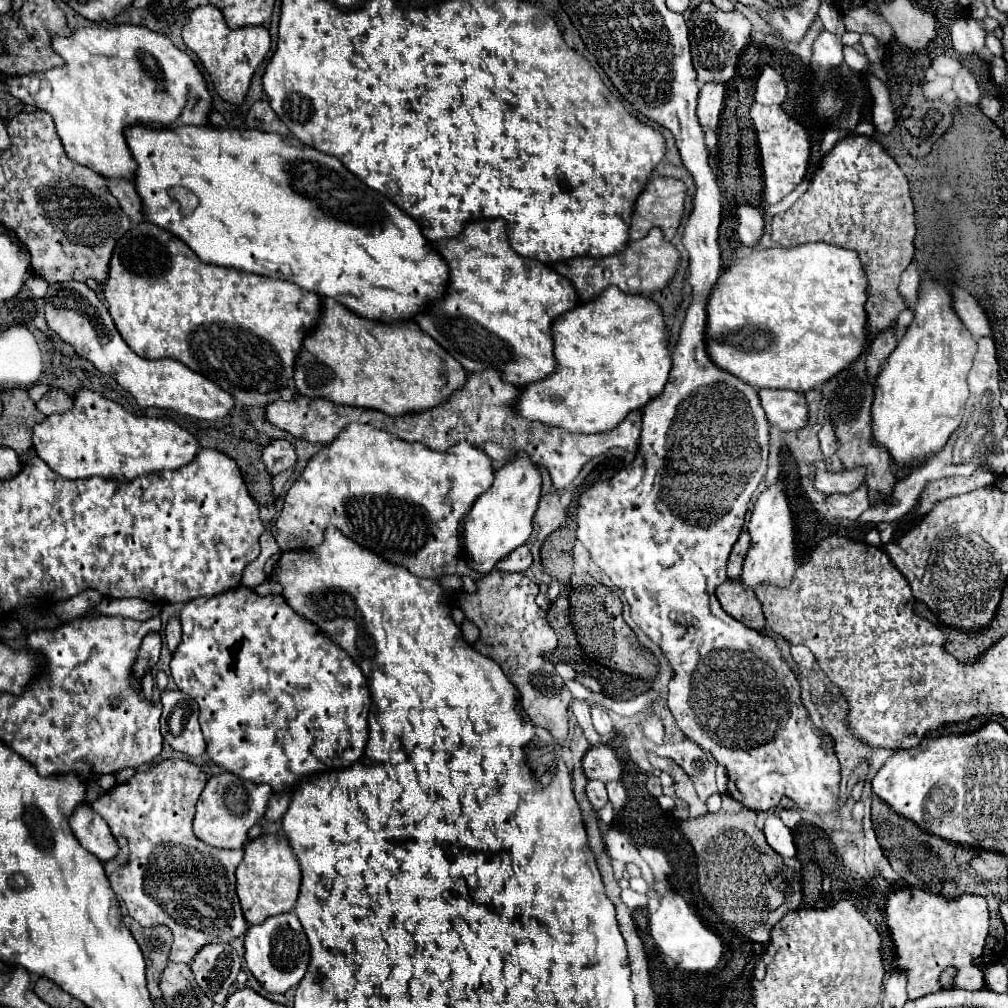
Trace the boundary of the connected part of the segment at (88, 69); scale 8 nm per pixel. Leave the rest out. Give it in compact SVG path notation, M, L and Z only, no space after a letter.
M120 25L114 29L104 27L84 27L78 29L70 37L52 37L54 51L66 61L64 67L54 67L44 73L32 73L22 77L8 77L8 87L14 97L22 103L34 105L42 111L48 111L56 123L58 137L68 153L68 157L84 167L90 167L104 179L130 179L134 181L136 163L128 149L124 131L132 125L150 125L160 123L162 127L170 127L184 109L198 109L198 121L194 125L210 125L206 119L212 111L212 95L204 81L202 71L196 63L166 35L158 35L146 27L136 25Z

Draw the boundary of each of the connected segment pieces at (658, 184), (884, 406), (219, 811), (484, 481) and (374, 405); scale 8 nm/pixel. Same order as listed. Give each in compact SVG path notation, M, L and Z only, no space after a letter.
M652 177L648 187L638 197L630 227L630 241L642 239L650 227L660 227L670 241L684 217L688 187L680 179Z
M924 273L914 321L886 363L882 363L874 383L872 439L874 445L886 447L898 469L920 467L958 429L968 399L966 377L974 355L976 341L956 317L950 291L930 273Z
M232 773L214 775L206 783L206 787L196 803L196 817L194 817L196 837L218 849L244 847L248 841L250 827L254 827L264 817L270 795L272 795L272 789L268 785L254 785Z
M362 423L346 427L336 441L316 453L302 477L290 487L284 509L276 521L276 543L282 551L318 547L328 525L338 527L348 539L374 551L394 565L406 567L416 577L440 579L444 575L468 575L466 561L460 559L458 527L472 503L494 483L490 455L470 441L460 441L440 453L422 443L406 443L394 433Z
M324 299L324 311L316 325L316 329L308 335L302 353L296 361L294 387L302 391L302 395L334 399L334 403L376 409L390 417L404 417L412 413L422 413L432 407L446 403L452 393L464 389L468 379L468 371L454 359L446 349L442 349L430 335L426 335L418 325L412 323L394 323L380 325L376 321L358 317L350 309L338 305L334 299Z

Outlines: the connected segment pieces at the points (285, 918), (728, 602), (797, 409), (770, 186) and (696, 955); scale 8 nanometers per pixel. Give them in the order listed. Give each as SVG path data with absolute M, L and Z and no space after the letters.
M294 911L272 915L264 923L252 925L244 935L244 947L246 947L244 959L250 973L270 993L286 993L290 989L296 989L310 961L308 939Z
M726 581L716 589L716 597L728 615L746 623L750 629L764 631L762 605L752 591L742 589L740 583Z
M758 389L762 407L772 425L782 431L796 431L808 423L808 403L802 393L786 389Z
M754 103L750 109L750 117L756 127L762 173L764 173L764 203L778 203L788 193L796 189L796 185L806 177L806 169L810 165L810 133L798 121L794 121L781 105L762 107Z
M676 893L664 895L660 899L658 911L650 915L650 935L660 947L660 951L686 971L710 971L718 965L724 953L724 945L720 937L710 927L706 927L704 921Z

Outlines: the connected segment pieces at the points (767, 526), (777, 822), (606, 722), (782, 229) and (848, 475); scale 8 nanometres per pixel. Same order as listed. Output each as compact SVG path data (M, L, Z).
M778 481L776 485L764 489L754 505L750 523L748 523L748 533L752 537L748 555L744 559L740 583L746 589L756 589L760 585L774 585L774 587L788 587L790 581L794 579L796 571L796 547L794 547L794 529L792 529L792 517L790 517L790 507L786 501L786 493L782 483Z
M770 815L764 823L764 835L768 845L780 853L782 857L794 857L796 855L796 845L794 845L794 835L792 831L782 823L780 817Z
M594 707L592 709L592 721L594 721L594 729L598 731L600 737L604 737L604 735L608 735L612 731L612 721L610 721L610 717L608 717L608 713L604 709Z
M848 135L822 159L810 189L784 213L774 215L772 239L782 247L824 241L860 253L868 275L868 331L874 339L908 307L898 291L900 275L914 259L914 205L904 173L870 137Z
M818 469L814 475L814 489L818 489L824 495L852 493L862 485L862 481L864 481L862 469L852 469L852 471Z

